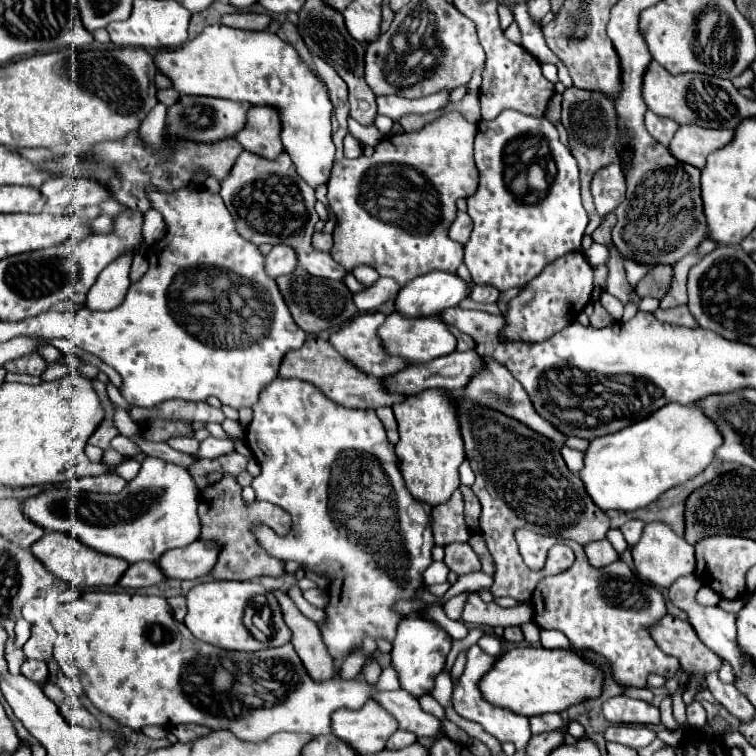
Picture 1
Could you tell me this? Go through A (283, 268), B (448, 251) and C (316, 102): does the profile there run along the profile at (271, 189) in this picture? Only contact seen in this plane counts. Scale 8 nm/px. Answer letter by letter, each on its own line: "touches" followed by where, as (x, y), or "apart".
A: touches (291, 249)
B: touches (338, 262)
C: touches (296, 170)

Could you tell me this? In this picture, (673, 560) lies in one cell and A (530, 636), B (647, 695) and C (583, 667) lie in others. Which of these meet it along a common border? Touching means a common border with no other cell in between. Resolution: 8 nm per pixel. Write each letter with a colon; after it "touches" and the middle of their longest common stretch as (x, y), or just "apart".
A: apart
B: apart
C: apart

